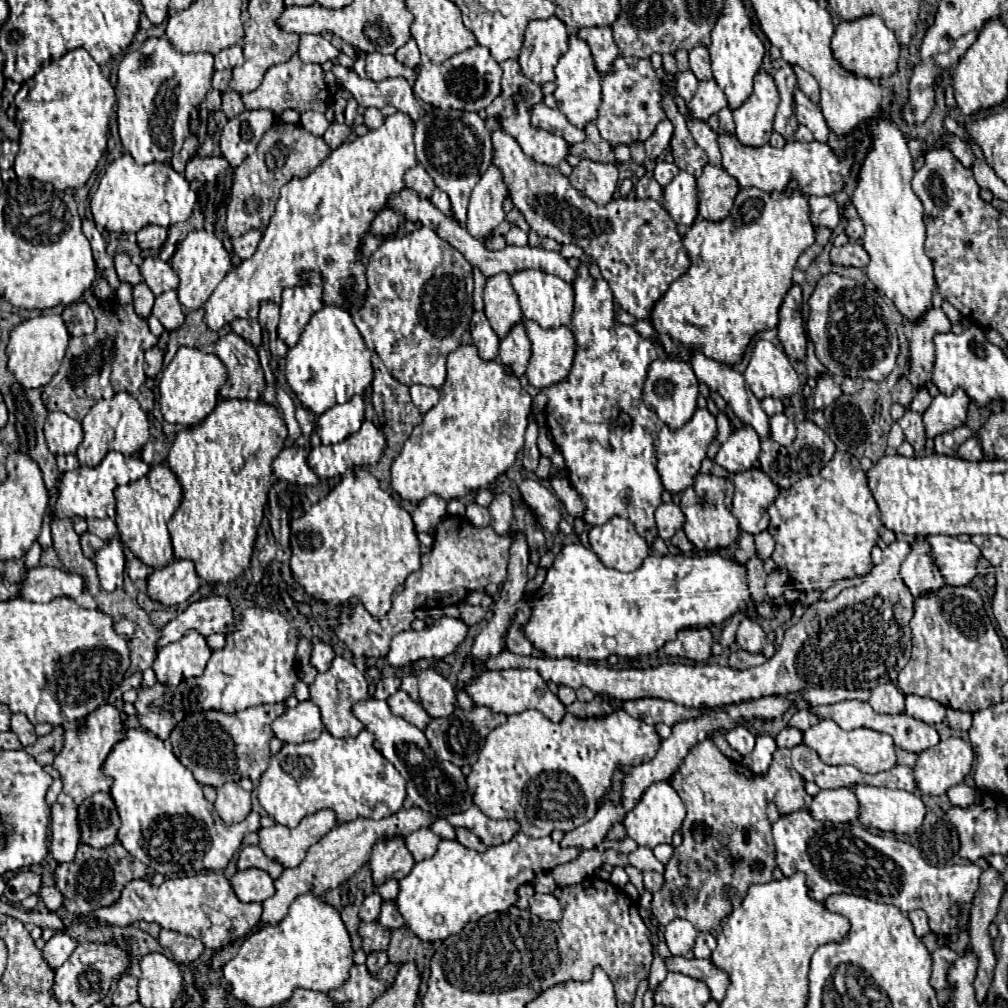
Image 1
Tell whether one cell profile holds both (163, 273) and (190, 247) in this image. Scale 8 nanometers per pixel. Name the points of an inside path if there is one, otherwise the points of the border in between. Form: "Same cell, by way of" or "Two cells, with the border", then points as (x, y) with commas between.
Two cells, with the border (169, 262), (176, 275), (180, 278), (177, 290)

